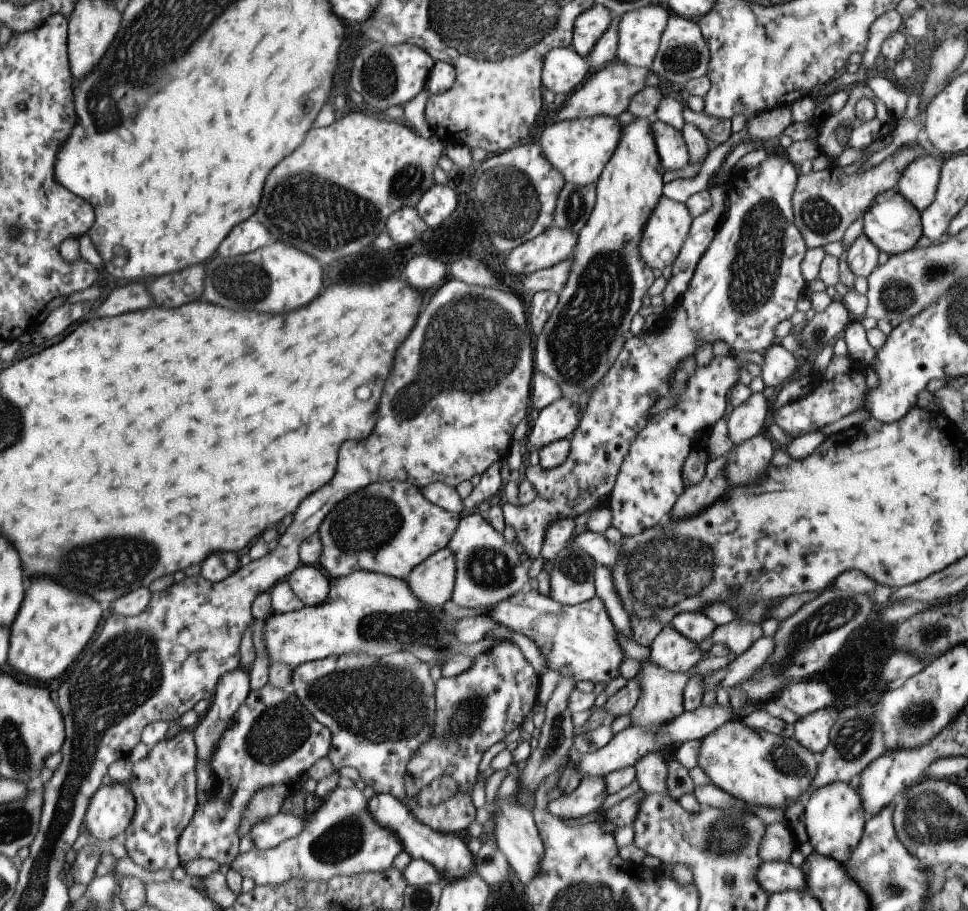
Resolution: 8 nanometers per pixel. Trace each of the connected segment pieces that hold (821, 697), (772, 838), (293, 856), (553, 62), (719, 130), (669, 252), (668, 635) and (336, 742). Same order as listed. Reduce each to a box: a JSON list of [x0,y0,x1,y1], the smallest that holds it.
[[778,680,834,718],[758,823,798,862],[228,787,404,886],[541,47,589,96],[683,107,732,146],[639,195,693,271],[649,625,703,673],[290,651,435,803]]

